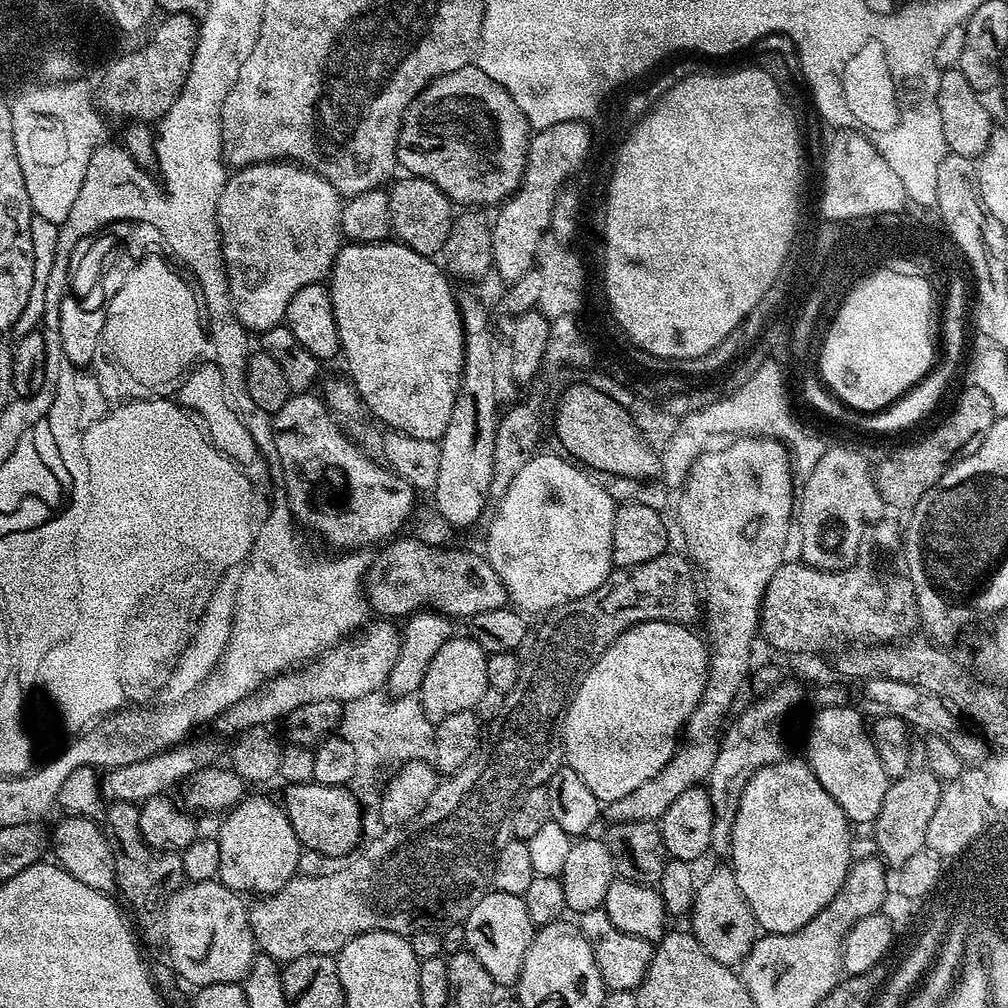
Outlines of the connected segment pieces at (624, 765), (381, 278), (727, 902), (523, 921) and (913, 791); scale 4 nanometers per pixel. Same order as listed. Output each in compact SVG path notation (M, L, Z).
M651 620L626 630L600 655L598 662L594 662L594 666L584 675L579 688L573 693L562 723L563 753L567 767L572 768L574 774L578 774L578 778L582 778L582 782L586 782L586 786L590 789L590 794L594 794L594 798L598 798L602 802L626 798L626 794L630 794L630 790L638 790L638 786L642 786L642 782L650 782L650 778L657 776L662 770L662 766L666 766L666 762L670 762L670 758L676 753L678 737L681 735L684 725L687 724L690 714L698 706L704 693L704 687L708 682L709 649L706 647L705 641L701 637L700 641L692 631L691 627L683 624L671 624L657 620Z
M348 242L341 247L336 261L332 263L327 285L334 306L334 322L338 322L342 360L348 363L349 374L347 373L347 375L350 377L352 387L356 389L361 405L367 411L369 408L384 423L385 429L400 432L410 438L439 442L444 437L444 431L450 422L450 414L454 410L454 398L460 389L460 375L464 369L464 322L460 319L458 296L452 293L452 288L448 285L450 280L445 269L439 263L436 265L436 262L435 259L418 254L399 242L377 242L374 244Z
M731 867L716 868L703 881L696 885L696 894L692 898L690 913L690 931L697 942L718 962L729 966L739 966L750 954L758 939L758 925L746 898L742 898L742 890L738 890L738 882L734 878Z
M490 890L484 895L482 902L478 902L478 906L474 906L474 910L470 910L468 919L464 921L463 925L467 951L472 952L474 958L478 958L478 962L482 962L482 966L486 966L486 971L489 972L490 978L494 978L496 985L501 989L508 987L511 989L519 984L522 962L526 958L526 950L530 950L530 942L534 935L534 925L530 922L530 914L526 914L526 902L523 896Z
M909 771L905 776L897 776L886 790L886 798L882 798L882 810L874 821L876 828L876 850L893 861L904 860L919 848L924 837L924 827L928 819L934 818L934 810L940 802L942 789L938 786L937 776L933 772Z

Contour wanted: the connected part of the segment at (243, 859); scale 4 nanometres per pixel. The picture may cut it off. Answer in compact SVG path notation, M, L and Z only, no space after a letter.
M252 796L240 801L223 817L220 824L221 884L237 894L249 892L252 898L263 898L280 892L286 882L297 875L302 845L290 826L290 818L283 807L264 796Z

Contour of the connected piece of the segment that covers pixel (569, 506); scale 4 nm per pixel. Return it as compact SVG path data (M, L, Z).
M533 455L532 460L518 470L506 494L499 497L497 504L500 505L488 524L486 559L490 566L494 566L494 574L498 574L502 586L508 591L509 601L525 614L543 614L551 608L582 598L598 590L614 570L612 535L617 505L612 504L611 494L602 485L595 484L591 480L593 477L571 459L563 455L540 455Z

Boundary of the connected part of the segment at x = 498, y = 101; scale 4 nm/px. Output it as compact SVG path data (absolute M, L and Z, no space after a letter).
M471 63L462 70L454 70L450 74L432 80L416 95L416 100L410 102L404 120L400 124L400 133L396 143L396 163L401 169L405 168L403 171L407 175L417 176L426 182L434 182L434 186L438 186L438 190L442 190L442 194L446 194L453 205L484 206L480 204L493 204L493 206L499 206L516 191L516 187L522 182L528 157L529 139L530 125L522 114L522 110L518 110L518 102L514 102L514 98L510 98L510 94L506 94L506 90L502 86L498 86L498 82L494 82L494 78L490 78L490 74L486 74L481 68L476 67L475 63Z

